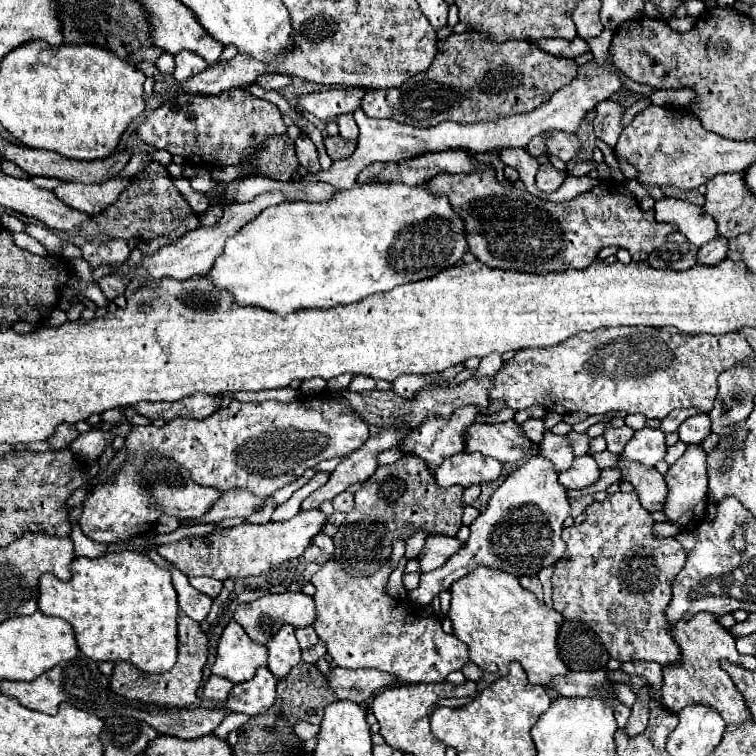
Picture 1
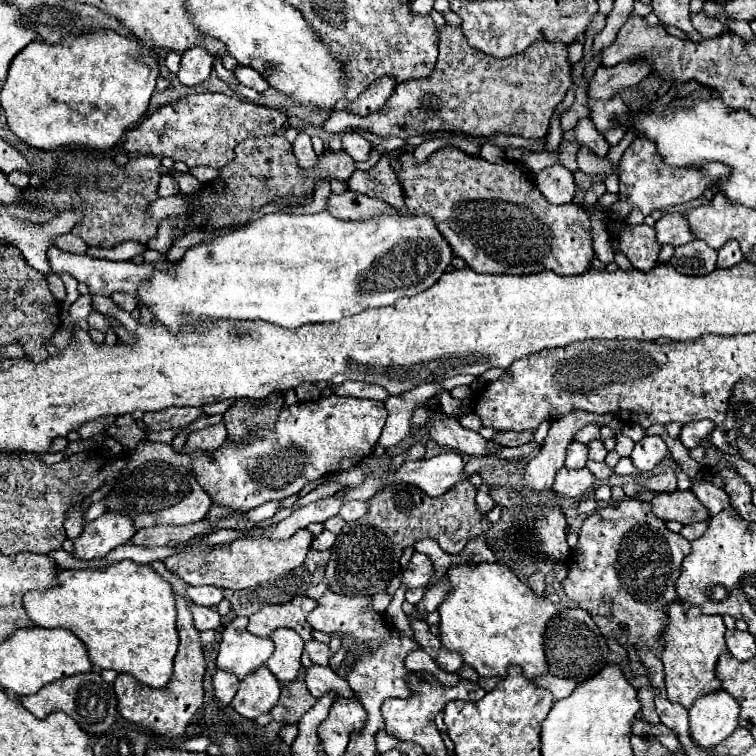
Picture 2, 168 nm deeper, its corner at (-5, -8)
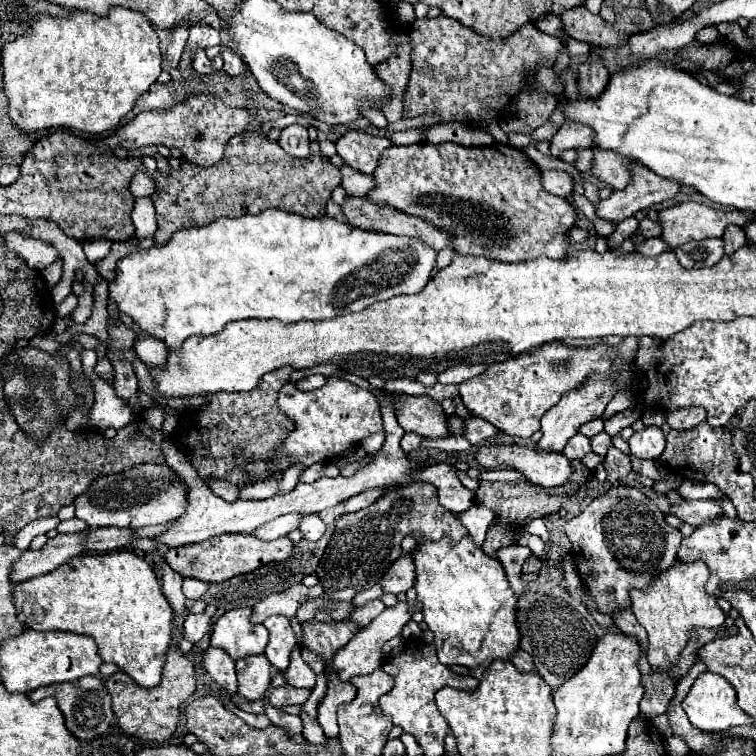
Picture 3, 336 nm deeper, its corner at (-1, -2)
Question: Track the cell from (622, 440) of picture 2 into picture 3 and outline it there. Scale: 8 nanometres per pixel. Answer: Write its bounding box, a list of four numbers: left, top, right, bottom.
[604,446,632,484]

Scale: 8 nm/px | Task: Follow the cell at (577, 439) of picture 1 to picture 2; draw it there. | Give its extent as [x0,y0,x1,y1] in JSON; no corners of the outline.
[588,440,608,462]

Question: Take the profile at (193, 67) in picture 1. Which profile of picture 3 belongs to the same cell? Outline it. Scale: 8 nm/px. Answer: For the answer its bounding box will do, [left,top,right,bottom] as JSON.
[178,22,220,70]

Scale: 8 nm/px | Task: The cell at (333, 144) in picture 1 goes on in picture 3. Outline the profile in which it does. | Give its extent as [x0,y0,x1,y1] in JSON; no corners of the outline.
[152,132,340,246]

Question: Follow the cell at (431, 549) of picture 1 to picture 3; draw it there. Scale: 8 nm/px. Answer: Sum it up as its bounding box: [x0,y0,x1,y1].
[380,554,416,594]

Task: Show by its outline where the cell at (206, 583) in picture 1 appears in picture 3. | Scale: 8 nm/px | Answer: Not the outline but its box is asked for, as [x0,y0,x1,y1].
[182,578,208,600]

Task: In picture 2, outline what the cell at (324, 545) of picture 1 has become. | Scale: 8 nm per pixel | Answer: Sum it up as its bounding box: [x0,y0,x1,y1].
[312,530,336,550]

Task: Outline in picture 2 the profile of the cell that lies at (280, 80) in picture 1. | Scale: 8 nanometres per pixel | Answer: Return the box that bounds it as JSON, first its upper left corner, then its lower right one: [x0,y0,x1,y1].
[234,66,270,92]

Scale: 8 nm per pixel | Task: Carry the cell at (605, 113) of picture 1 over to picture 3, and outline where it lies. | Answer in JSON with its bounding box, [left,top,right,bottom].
[578,62,608,100]

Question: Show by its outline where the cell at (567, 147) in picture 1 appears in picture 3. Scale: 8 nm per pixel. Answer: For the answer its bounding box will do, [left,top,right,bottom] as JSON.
[592,148,630,190]

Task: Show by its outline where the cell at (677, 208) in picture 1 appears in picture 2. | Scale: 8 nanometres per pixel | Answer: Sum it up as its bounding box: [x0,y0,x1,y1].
[656,212,694,246]

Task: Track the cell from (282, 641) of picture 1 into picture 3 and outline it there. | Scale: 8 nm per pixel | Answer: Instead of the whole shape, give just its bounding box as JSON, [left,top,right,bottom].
[264,616,296,672]

